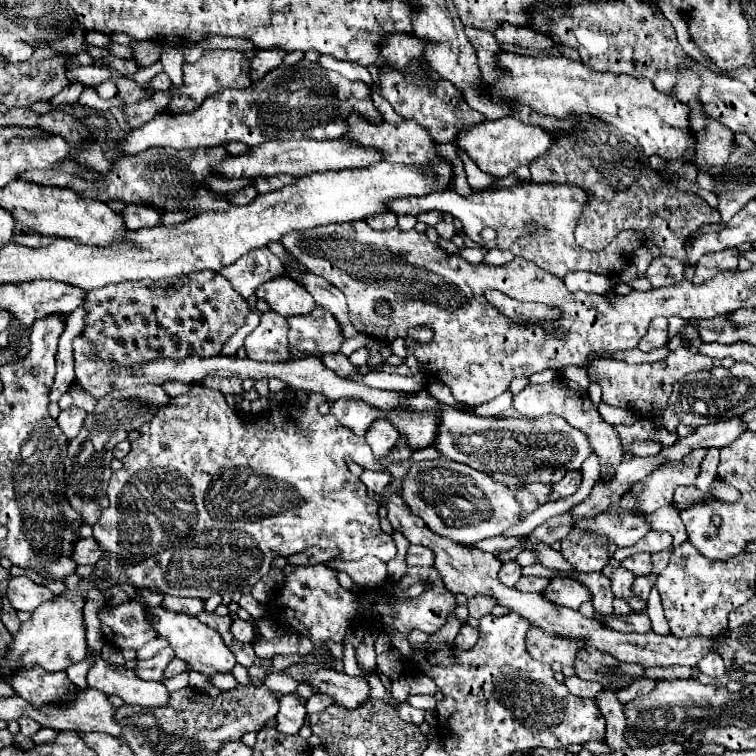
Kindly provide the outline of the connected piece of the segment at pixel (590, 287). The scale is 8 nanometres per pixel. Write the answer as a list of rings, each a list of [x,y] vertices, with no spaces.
[[[576,271],[568,273],[564,277],[566,287],[574,291],[586,291],[586,293],[608,293],[612,289],[612,283],[608,277],[598,275],[598,273],[588,273],[588,271]]]

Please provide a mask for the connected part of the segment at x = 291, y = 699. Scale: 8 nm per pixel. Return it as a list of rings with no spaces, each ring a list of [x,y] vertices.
[[[290,693],[282,695],[280,699],[280,711],[276,715],[276,729],[282,735],[296,735],[300,727],[306,723],[306,709],[304,709],[306,699]]]

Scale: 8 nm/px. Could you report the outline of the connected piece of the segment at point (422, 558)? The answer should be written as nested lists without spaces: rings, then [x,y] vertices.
[[[410,545],[408,547],[408,565],[422,565],[422,567],[432,567],[434,565],[434,551],[424,547],[424,545]]]

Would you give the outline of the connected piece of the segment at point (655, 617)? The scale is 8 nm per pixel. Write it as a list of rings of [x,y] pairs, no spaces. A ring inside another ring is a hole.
[[[652,588],[652,595],[649,596],[647,601],[647,614],[650,617],[652,630],[660,635],[670,635],[670,627],[668,621],[664,616],[664,611],[661,603],[661,598],[657,588]]]

